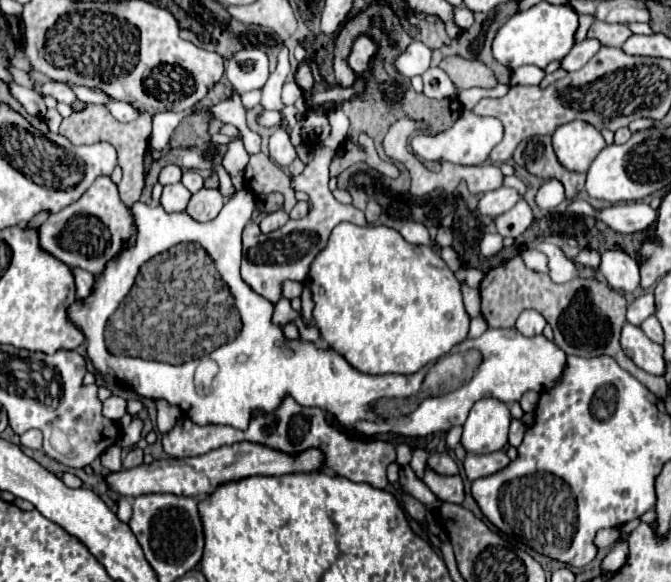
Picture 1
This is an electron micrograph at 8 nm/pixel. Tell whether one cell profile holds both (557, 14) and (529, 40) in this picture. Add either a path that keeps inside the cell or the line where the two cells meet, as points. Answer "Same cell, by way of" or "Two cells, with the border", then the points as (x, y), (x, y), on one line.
Same cell, by way of (543, 26)

